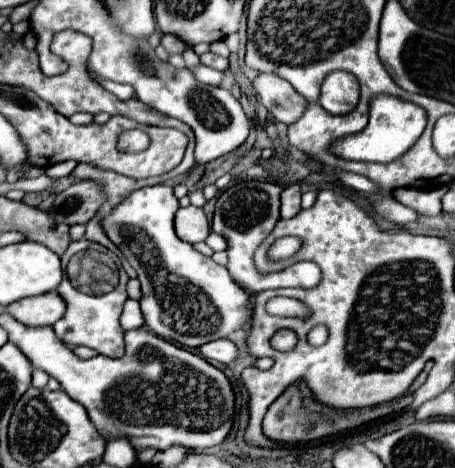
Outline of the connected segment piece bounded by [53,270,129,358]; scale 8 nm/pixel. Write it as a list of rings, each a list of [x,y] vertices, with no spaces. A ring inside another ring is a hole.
[[[119,272],[119,284],[113,292],[109,294],[101,294],[101,296],[87,296],[75,288],[71,288],[67,276],[63,276],[63,282],[57,286],[57,292],[61,294],[67,310],[63,314],[61,320],[57,320],[53,324],[55,334],[71,346],[89,346],[93,350],[97,350],[103,356],[109,358],[121,358],[123,354],[123,330],[119,326],[119,314],[123,308],[123,302],[127,300],[127,292],[125,292],[125,284],[127,284],[127,274]]]

